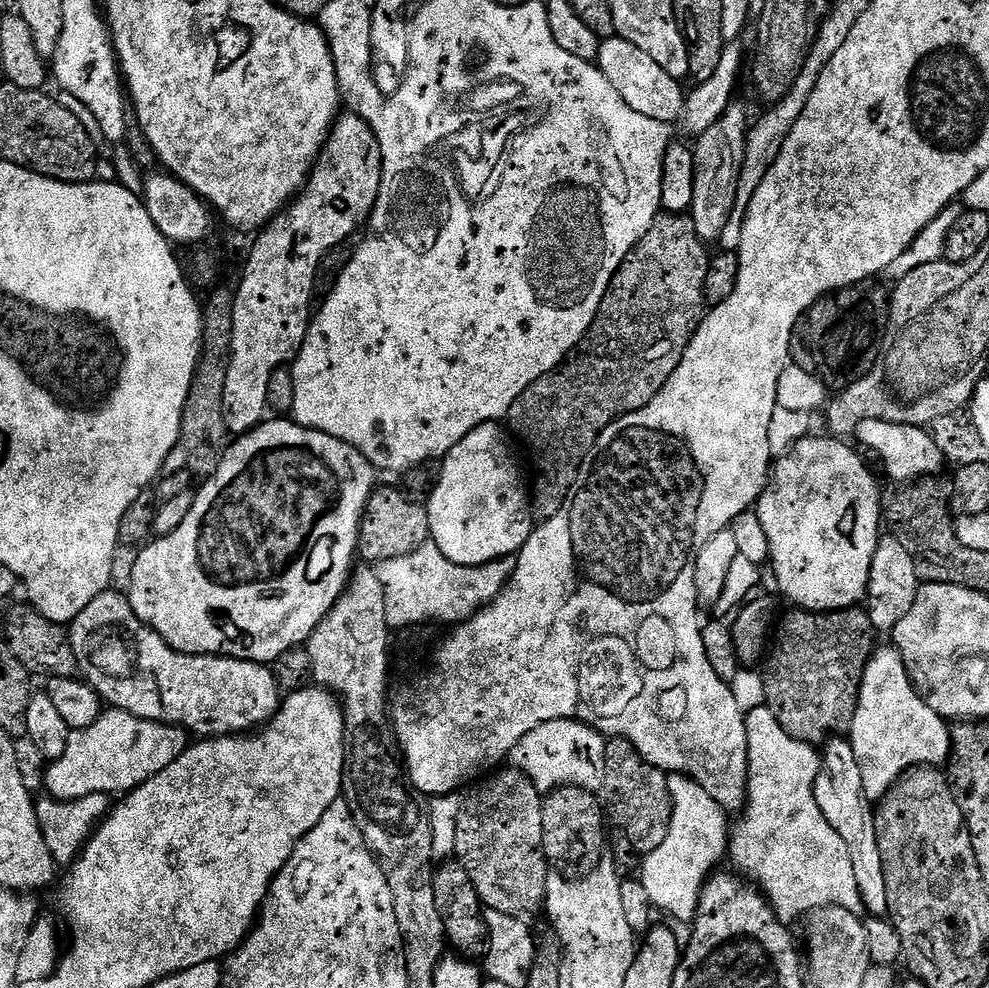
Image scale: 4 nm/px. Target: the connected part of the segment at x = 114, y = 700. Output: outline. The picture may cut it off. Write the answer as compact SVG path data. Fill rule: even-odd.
M109 590L98 594L98 598L94 598L94 602L90 602L90 606L86 606L86 610L82 610L82 614L78 614L78 618L72 620L68 628L68 637L74 650L74 658L78 658L79 675L99 694L101 701L108 703L109 700L109 705L112 708L121 708L122 711L134 714L138 718L146 718L159 724L175 724L177 728L182 728L189 734L197 732L197 737L200 738L215 738L217 736L238 736L251 733L267 724L275 716L276 709L280 706L282 693L276 684L271 667L256 664L253 660L235 660L232 656L191 656L185 652L174 650L156 631L148 627L147 624L143 624L136 617L132 603L129 602L123 591Z

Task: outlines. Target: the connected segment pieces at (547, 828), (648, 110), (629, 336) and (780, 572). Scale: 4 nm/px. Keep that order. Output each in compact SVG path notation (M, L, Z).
M569 786L547 793L542 810L542 834L544 857L549 865L564 874L591 872L600 863L606 850L604 824L606 825L606 812L595 791Z
M618 35L601 39L600 52L596 55L595 63L610 82L610 86L618 90L620 100L630 106L630 110L638 110L638 114L646 114L646 118L654 118L666 125L683 117L686 92L680 89L681 81L666 74L666 70L662 70L662 66L658 66L658 62L650 58L650 54L638 50L634 42L626 42Z
M691 215L657 216L654 226L650 226L636 249L625 258L624 265L614 274L596 312L596 320L575 351L569 353L559 368L547 372L531 384L508 411L507 427L517 441L520 439L524 443L536 467L530 472L530 507L537 521L554 518L554 514L569 503L576 475L580 473L580 463L588 457L606 426L626 414L645 408L660 393L662 386L666 386L670 374L674 374L682 354L690 346L706 315L704 287L710 252L704 248L707 248L705 241L698 238Z
M809 434L803 440L785 452L783 456L775 461L768 477L768 485L764 488L763 494L754 505L756 516L762 522L762 530L766 532L766 542L770 544L770 569L776 575L776 584L780 592L797 609L805 612L837 612L843 608L857 607L867 597L868 583L870 582L870 566L874 560L874 550L878 548L878 542L882 535L882 500L880 504L880 488L872 477L870 469L864 465L864 460L854 449L840 438L833 438L831 435L816 436Z

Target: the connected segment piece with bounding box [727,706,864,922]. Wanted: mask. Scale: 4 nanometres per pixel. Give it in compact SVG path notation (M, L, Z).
M766 706L749 707L744 721L748 743L748 799L739 817L741 820L737 824L735 821L731 829L727 850L730 860L732 856L736 863L735 871L758 885L781 922L792 922L799 912L809 914L820 907L841 907L857 914L863 913L864 903L854 879L850 850L846 850L846 842L838 838L838 830L826 822L814 794L821 753L813 745L786 734L786 730L782 730L782 722L778 722Z

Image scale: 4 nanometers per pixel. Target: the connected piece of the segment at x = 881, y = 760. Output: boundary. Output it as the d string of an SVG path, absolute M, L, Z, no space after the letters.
M895 646L887 647L877 647L864 667L858 702L850 725L850 739L856 750L858 770L862 770L862 790L866 790L866 798L873 802L883 800L884 795L909 768L944 766L944 763L949 763L952 755L952 734L949 725L944 717L930 710L928 703L921 698L916 685L912 683L904 660L900 657L900 652Z

